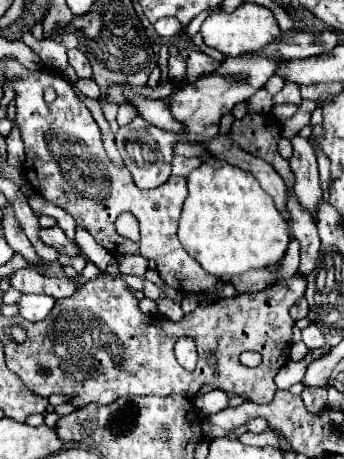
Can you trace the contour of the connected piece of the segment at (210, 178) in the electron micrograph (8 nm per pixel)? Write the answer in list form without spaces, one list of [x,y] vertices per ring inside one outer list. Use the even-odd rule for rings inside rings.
[[[209,156],[197,170],[187,176],[187,188],[189,196],[183,204],[177,236],[183,248],[201,264],[205,272],[219,276],[221,280],[229,280],[227,276],[237,276],[251,268],[271,266],[283,258],[289,244],[287,222],[279,216],[275,202],[267,196],[267,192],[263,192],[263,188],[259,188],[259,182],[251,176],[251,172]]]

